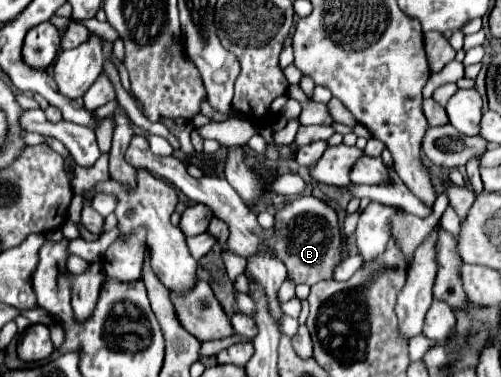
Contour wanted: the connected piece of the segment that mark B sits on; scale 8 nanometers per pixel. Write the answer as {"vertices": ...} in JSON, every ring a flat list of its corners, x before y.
{"vertices":[[134,135,130,141,130,147,126,151,126,161,136,169,146,169,154,173,156,177,168,179,176,189,180,189,188,199,194,203,202,203,214,211,216,217,228,223,230,237,226,241,226,247,230,253,252,257,260,253,262,249,270,249,276,259,280,259,288,269,288,279,306,285,316,285,320,281,332,279,334,267,342,261,342,233,338,225,338,213,334,207,330,207,324,199,318,199,314,195,298,195,290,203,284,205,276,213,274,229,262,229,255,215,244,201,238,197,238,193,226,183,224,177,206,175,202,179,194,179,186,173,186,165,176,157,160,157,150,151,148,139]]}

